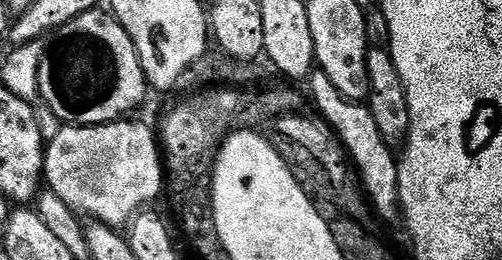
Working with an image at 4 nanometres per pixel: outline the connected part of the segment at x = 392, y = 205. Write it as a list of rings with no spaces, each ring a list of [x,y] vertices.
[[[315,71],[308,78],[310,93],[314,96],[314,105],[323,121],[326,121],[334,133],[342,141],[353,168],[356,170],[360,184],[375,214],[382,217],[398,217],[398,161],[395,150],[380,135],[380,127],[376,127],[376,119],[372,115],[369,104],[350,101],[340,91],[336,91],[332,79],[321,71]]]

